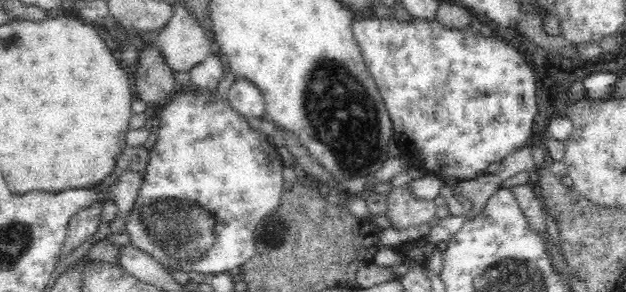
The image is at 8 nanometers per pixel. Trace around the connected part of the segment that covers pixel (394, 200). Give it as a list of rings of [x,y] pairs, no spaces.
[[[411,185],[392,187],[387,192],[387,218],[394,229],[431,224],[436,216],[438,206],[431,199],[417,198],[411,193]]]

